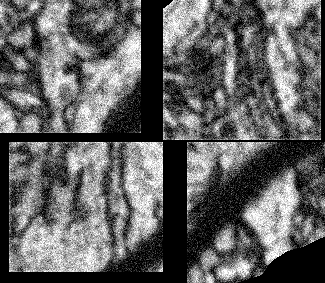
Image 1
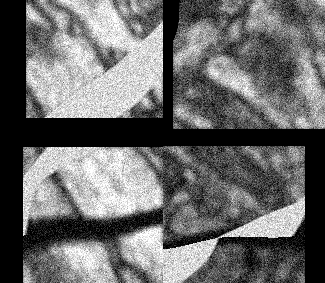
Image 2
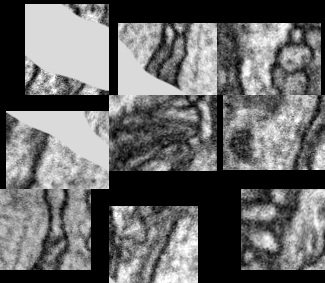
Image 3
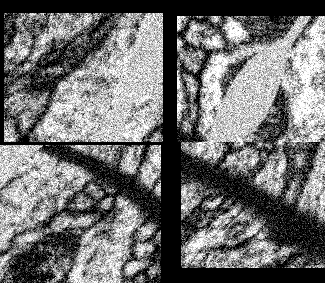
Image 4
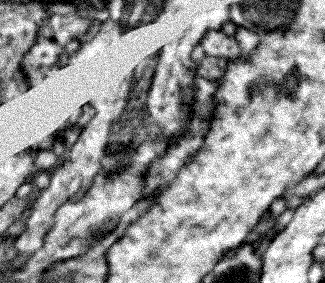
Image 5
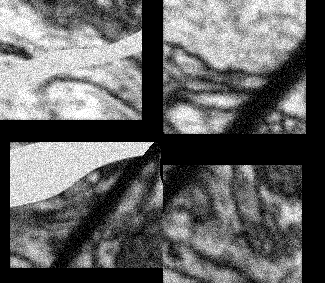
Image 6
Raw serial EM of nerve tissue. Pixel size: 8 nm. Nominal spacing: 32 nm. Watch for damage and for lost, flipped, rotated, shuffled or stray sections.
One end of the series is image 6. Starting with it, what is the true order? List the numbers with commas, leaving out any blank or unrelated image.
6, 2, 1, 3, 5, 4

